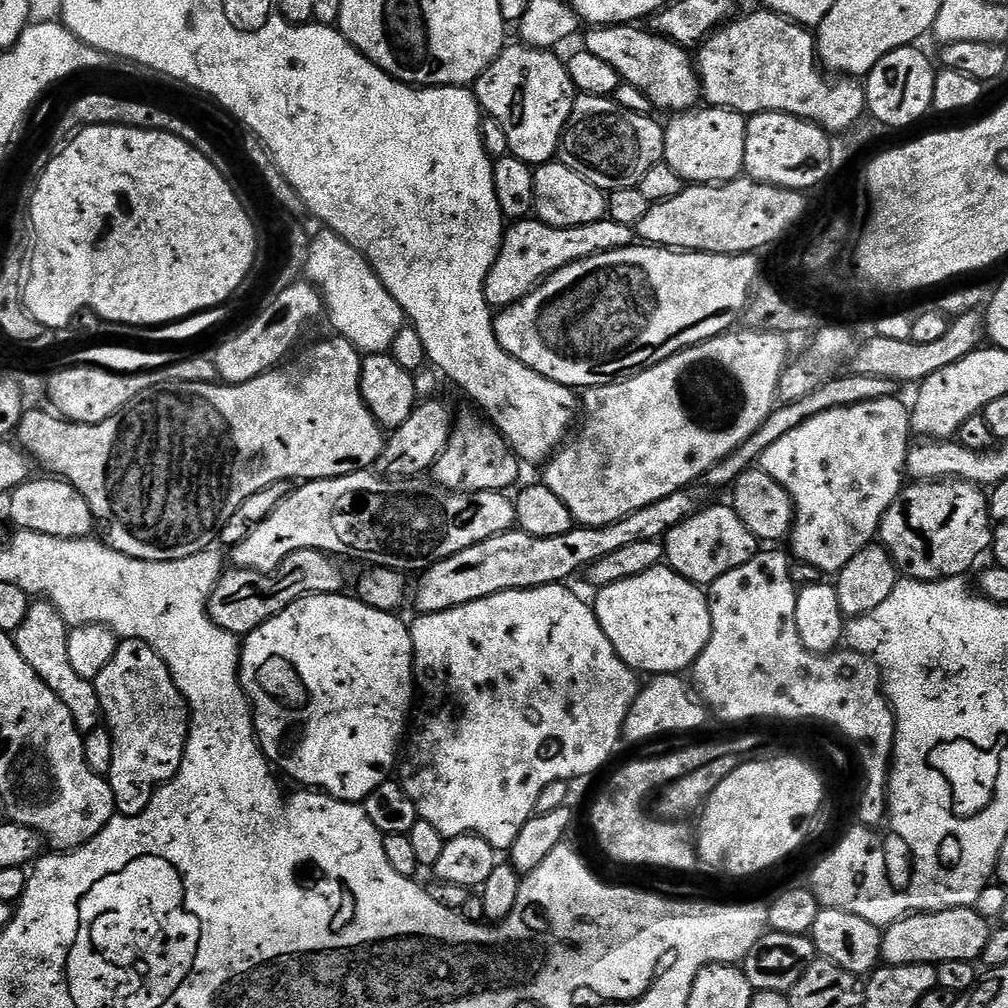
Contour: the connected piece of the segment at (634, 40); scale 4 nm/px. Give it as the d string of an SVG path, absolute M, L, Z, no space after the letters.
M596 26L586 32L583 33L583 51L595 54L602 58L602 62L614 66L623 83L638 86L638 90L650 98L653 109L679 114L695 109L701 103L700 77L689 49L680 48L651 30L643 32L640 26Z

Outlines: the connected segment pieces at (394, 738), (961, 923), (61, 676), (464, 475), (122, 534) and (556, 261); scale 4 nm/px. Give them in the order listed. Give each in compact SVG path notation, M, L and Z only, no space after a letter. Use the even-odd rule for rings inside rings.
M313 594L304 596L301 600L296 600L290 606L286 606L286 610L282 610L277 616L270 618L262 626L258 626L243 637L240 650L240 684L252 706L256 739L260 741L260 748L264 751L264 759L269 762L275 762L279 758L280 744L284 748L292 748L281 758L280 764L290 779L300 783L297 785L308 790L319 790L326 796L333 796L336 800L363 802L370 794L374 794L374 790L378 790L378 786L382 786L393 775L398 764L398 749L405 739L406 725L409 723L410 713L414 708L412 634L409 625L403 624L400 618L399 615L391 612L374 610L352 594L333 594L331 596ZM295 724L300 724L300 732L292 728Z
M975 907L947 908L941 912L918 912L895 920L893 924L883 929L882 950L880 955L884 964L906 966L907 964L941 964L942 962L973 962L983 957L986 942L990 938L993 925L982 914L976 912Z
M40 598L29 603L26 622L22 622L14 639L18 654L26 658L26 666L30 666L30 670L34 670L34 674L38 674L38 678L42 678L42 682L46 682L46 686L58 694L58 699L65 704L66 710L70 710L78 730L83 734L101 727L102 713L95 683L86 678L78 678L78 674L74 674L74 666L70 666L69 631L69 625L65 624L55 606Z
M464 416L461 420L459 417L455 421L446 450L434 465L435 483L449 492L504 492L519 478L522 461L501 432L476 416Z
M341 336L331 339L250 382L157 386L135 396L106 422L73 424L51 411L28 410L14 436L19 447L48 471L45 473L67 480L86 498L93 521L104 527L103 539L109 548L150 562L190 558L190 554L209 551L226 522L234 518L234 510L271 484L333 480L375 465L384 449L386 432L360 393L362 354Z
M538 218L517 220L505 231L498 258L484 283L488 307L493 310L509 308L526 298L526 294L530 294L550 274L562 270L562 266L570 266L599 252L630 248L633 244L634 229L607 218L569 228L552 228Z

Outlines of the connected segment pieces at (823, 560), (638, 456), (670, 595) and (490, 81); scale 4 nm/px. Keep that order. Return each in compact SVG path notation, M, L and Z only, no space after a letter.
M887 396L874 402L862 402L858 406L842 406L838 410L826 410L826 414L818 414L818 418L810 418L806 422L802 422L802 426L790 430L790 434L778 438L778 442L774 442L774 446L770 446L770 450L766 450L766 454L760 456L758 467L766 474L770 474L770 478L774 478L774 482L778 482L778 486L782 486L786 490L786 494L790 494L792 507L796 509L796 516L792 519L790 545L792 544L793 552L791 555L797 561L809 564L821 574L828 574L828 572L838 574L842 570L842 566L846 566L846 562L850 562L850 558L854 558L854 554L858 554L858 550L862 550L877 539L880 523L886 510L890 510L890 506L900 497L901 491L905 487L908 449L910 447L908 436L912 435L909 405L903 404L896 396Z
M729 330L722 336L714 337L713 340L705 340L702 344L695 344L693 348L684 348L678 354L666 358L658 366L654 366L621 384L598 386L587 389L583 393L582 415L579 417L578 427L543 465L545 468L544 476L542 476L544 485L550 490L554 490L554 494L558 494L558 498L562 498L562 502L566 502L573 521L577 525L585 528L601 528L607 524L613 524L621 520L623 516L634 514L634 510L642 510L642 506L650 506L650 502L658 502L658 498L666 498L678 490L695 485L692 483L699 476L701 479L722 458L726 458L734 450L738 450L738 446L742 446L742 442L746 442L756 433L758 426L762 426L762 422L766 422L766 418L770 418L773 408L777 407L778 404L776 398L778 382L790 363L790 357L788 357L789 341L785 337L779 336L777 332L740 331Z
M667 566L651 568L634 578L626 578L622 582L614 582L610 586L599 589L595 593L594 607L596 617L610 638L610 646L626 662L626 666L637 674L680 674L691 669L696 659L702 654L706 642L710 642L710 610L708 597L703 587L691 584L686 578L673 572Z
M523 42L509 43L500 57L478 77L476 101L506 133L509 153L529 166L549 163L559 153L560 139L578 95L568 65L547 48L529 48Z

